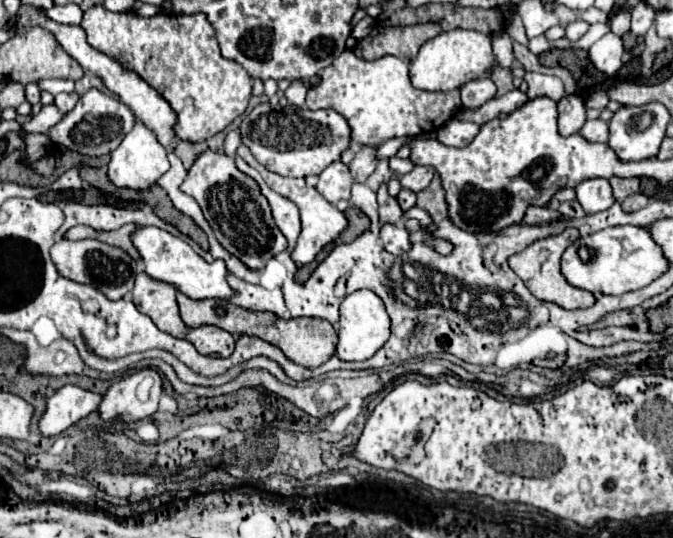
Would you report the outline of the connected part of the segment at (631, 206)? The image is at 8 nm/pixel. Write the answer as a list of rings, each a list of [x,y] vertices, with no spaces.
[[[636,193],[636,195],[630,195],[630,197],[622,203],[622,211],[626,211],[626,213],[638,211],[638,209],[646,207],[646,203],[648,203],[648,197],[642,195],[642,193]]]

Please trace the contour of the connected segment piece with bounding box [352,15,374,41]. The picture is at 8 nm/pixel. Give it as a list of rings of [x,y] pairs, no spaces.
[[[364,17],[354,29],[352,29],[352,37],[356,39],[356,41],[362,41],[368,33],[370,33],[370,29],[372,29],[372,25],[374,25],[374,19],[372,17]]]

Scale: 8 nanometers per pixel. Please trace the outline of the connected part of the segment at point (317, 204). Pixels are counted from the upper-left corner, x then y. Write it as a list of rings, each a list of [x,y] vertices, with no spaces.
[[[240,145],[238,147],[238,155],[244,157],[244,161],[248,165],[252,165],[254,169],[260,171],[260,175],[266,179],[266,183],[270,185],[270,189],[274,189],[276,193],[280,193],[282,197],[294,201],[300,209],[300,215],[302,215],[302,233],[298,237],[298,243],[296,243],[296,249],[292,251],[292,261],[302,267],[302,265],[308,265],[310,261],[314,261],[314,257],[328,245],[332,243],[346,227],[348,227],[348,221],[344,217],[344,213],[340,213],[332,203],[328,203],[314,187],[306,187],[304,179],[288,179],[288,177],[280,177],[278,173],[272,173],[268,171],[266,167],[262,167],[262,163],[258,163],[258,159],[254,159],[252,151],[246,147],[246,145]]]

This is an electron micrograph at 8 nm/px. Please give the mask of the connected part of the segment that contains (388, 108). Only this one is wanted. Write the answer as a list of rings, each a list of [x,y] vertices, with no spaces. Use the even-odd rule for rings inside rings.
[[[346,49],[346,51],[342,51],[342,55],[338,59],[334,59],[334,63],[330,67],[326,67],[320,73],[320,77],[322,77],[322,81],[308,89],[306,105],[310,109],[334,109],[340,115],[344,115],[352,129],[352,141],[358,145],[382,145],[384,141],[388,141],[392,137],[404,137],[404,135],[412,137],[412,135],[436,131],[452,117],[452,113],[456,115],[456,111],[462,109],[458,89],[448,91],[448,93],[432,93],[432,91],[416,89],[410,83],[408,65],[402,59],[392,57],[392,55],[386,55],[386,57],[380,57],[374,61],[366,61],[366,59],[358,59],[352,49]]]

